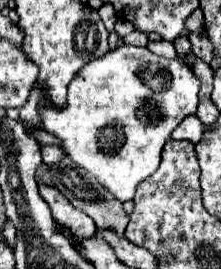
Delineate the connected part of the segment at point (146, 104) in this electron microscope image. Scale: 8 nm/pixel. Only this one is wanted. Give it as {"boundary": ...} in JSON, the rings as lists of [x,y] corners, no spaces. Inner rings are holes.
{"boundary":[[[120,45],[106,55],[88,61],[80,73],[68,85],[68,103],[58,109],[48,99],[40,103],[42,129],[62,141],[64,153],[78,163],[84,171],[92,173],[98,183],[114,195],[116,201],[132,201],[136,187],[148,175],[152,175],[160,163],[160,153],[164,143],[170,139],[178,123],[196,113],[200,81],[190,71],[190,67],[178,59],[156,57],[146,47]]]}

